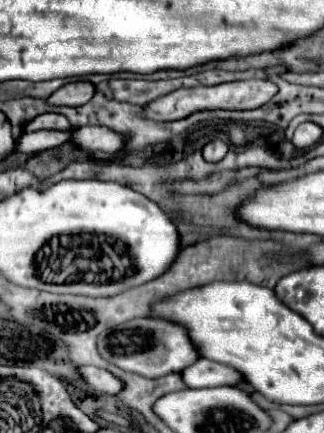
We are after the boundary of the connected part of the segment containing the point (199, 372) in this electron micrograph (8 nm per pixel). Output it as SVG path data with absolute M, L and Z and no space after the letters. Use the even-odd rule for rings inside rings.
M197 359L191 367L185 367L181 375L183 375L183 383L191 389L237 385L241 381L241 375L235 369L209 359Z

